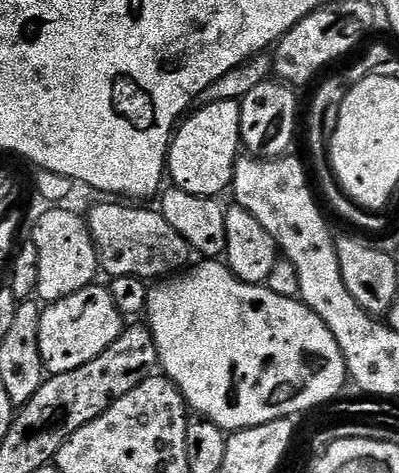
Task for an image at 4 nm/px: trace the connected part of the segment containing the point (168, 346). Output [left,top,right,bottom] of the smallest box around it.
[147,258,349,434]

